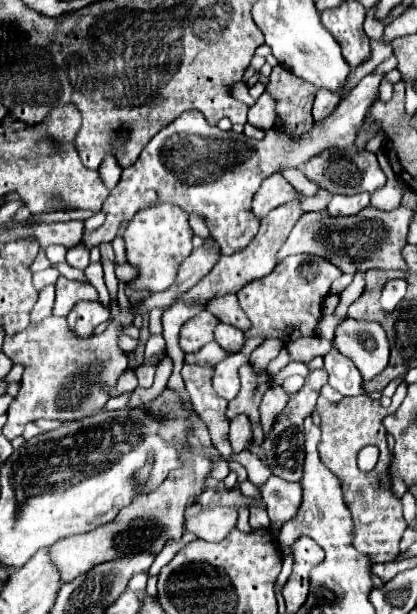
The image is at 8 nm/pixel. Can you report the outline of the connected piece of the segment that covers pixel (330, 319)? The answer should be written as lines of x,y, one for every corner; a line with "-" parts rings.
335,314
323,315
318,322
316,332
320,337
332,341
336,327
345,319
347,316
341,318

